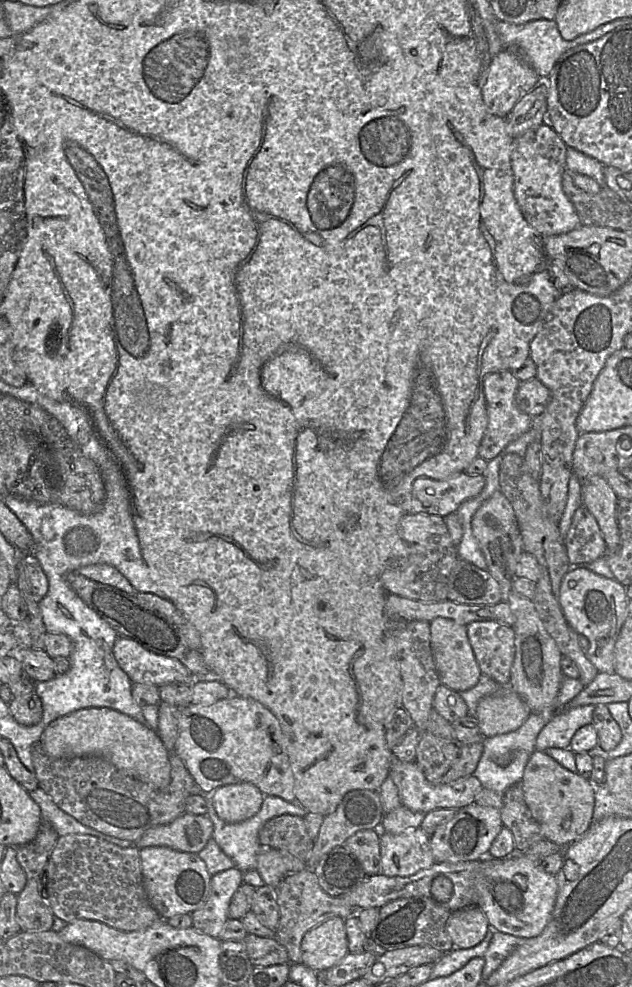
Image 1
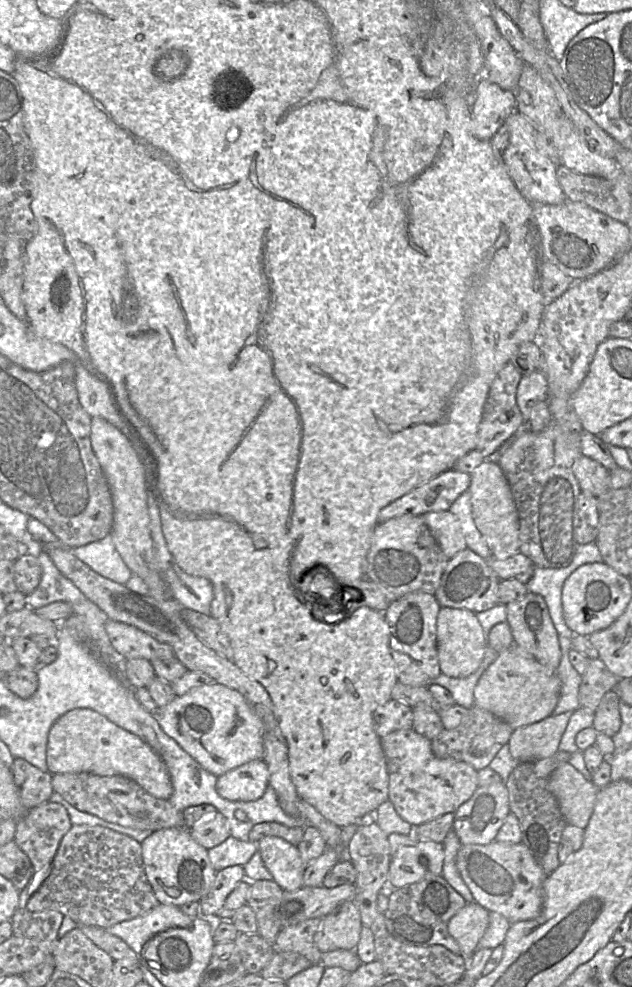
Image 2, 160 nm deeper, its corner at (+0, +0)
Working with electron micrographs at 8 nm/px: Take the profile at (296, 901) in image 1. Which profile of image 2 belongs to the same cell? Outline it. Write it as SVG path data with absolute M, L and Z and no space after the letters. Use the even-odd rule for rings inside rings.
M312 918L281 928L275 942L276 951L296 952L305 956L312 965L322 965L322 953L314 942L314 935L322 918Z

